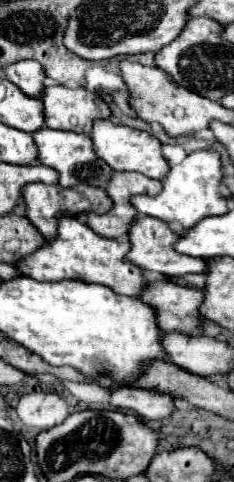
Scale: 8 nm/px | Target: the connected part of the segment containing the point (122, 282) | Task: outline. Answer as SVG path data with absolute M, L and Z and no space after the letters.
M62 217L58 225L58 237L48 241L36 253L24 257L18 263L18 269L36 279L36 281L62 281L62 279L80 279L84 283L100 283L112 287L120 295L140 295L146 287L144 271L126 263L126 251L130 251L130 243L126 237L108 239L94 233L88 225L80 223L76 217Z

